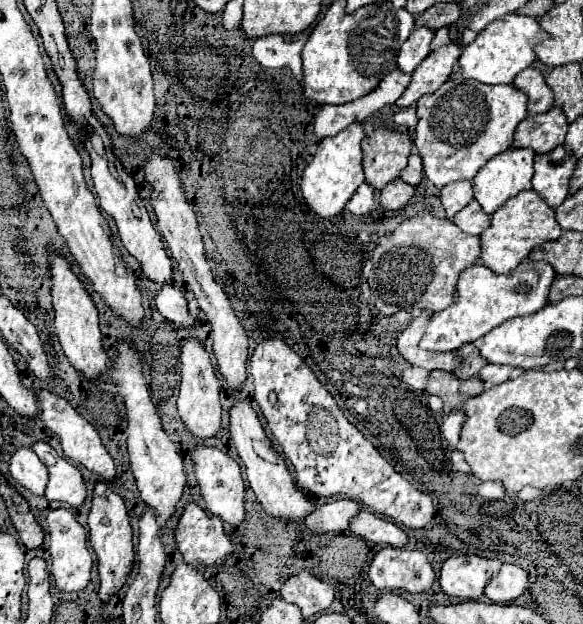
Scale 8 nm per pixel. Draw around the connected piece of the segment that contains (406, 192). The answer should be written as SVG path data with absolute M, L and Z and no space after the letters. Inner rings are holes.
M396 178L384 190L380 190L380 204L386 210L400 210L400 208L404 208L412 200L414 192L416 192L416 186Z

